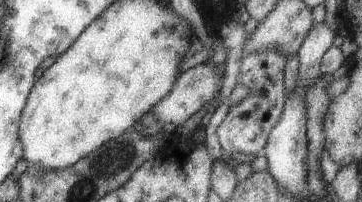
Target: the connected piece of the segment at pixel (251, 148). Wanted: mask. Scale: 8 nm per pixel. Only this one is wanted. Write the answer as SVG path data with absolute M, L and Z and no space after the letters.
M264 48L252 54L245 54L239 62L237 82L249 89L249 94L229 106L224 119L216 128L216 138L227 159L231 153L242 152L246 155L260 155L266 146L268 134L276 126L282 109L282 74L284 59L278 50Z

